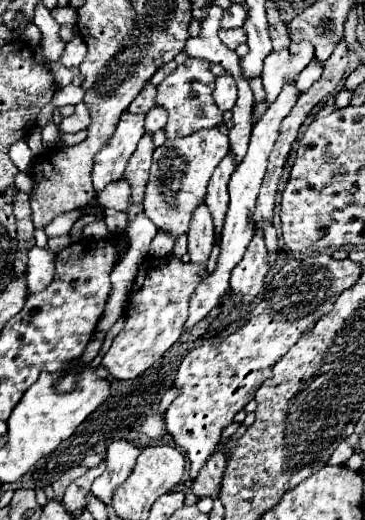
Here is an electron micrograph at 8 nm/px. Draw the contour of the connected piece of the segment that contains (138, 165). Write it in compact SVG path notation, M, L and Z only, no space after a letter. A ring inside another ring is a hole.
M145 133L133 153L133 157L129 159L127 171L125 171L125 179L131 181L133 187L133 203L141 203L143 195L145 195L145 185L149 179L149 167L151 167L151 155L153 155L153 135Z

